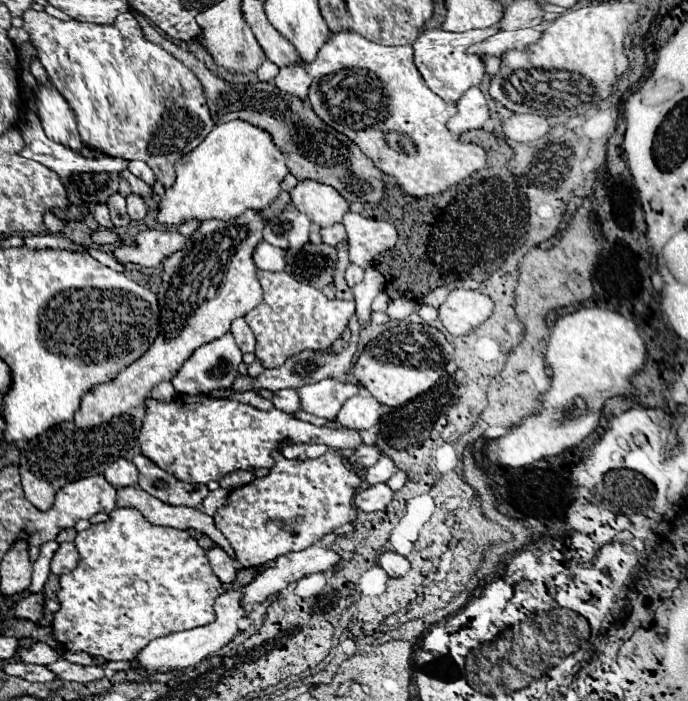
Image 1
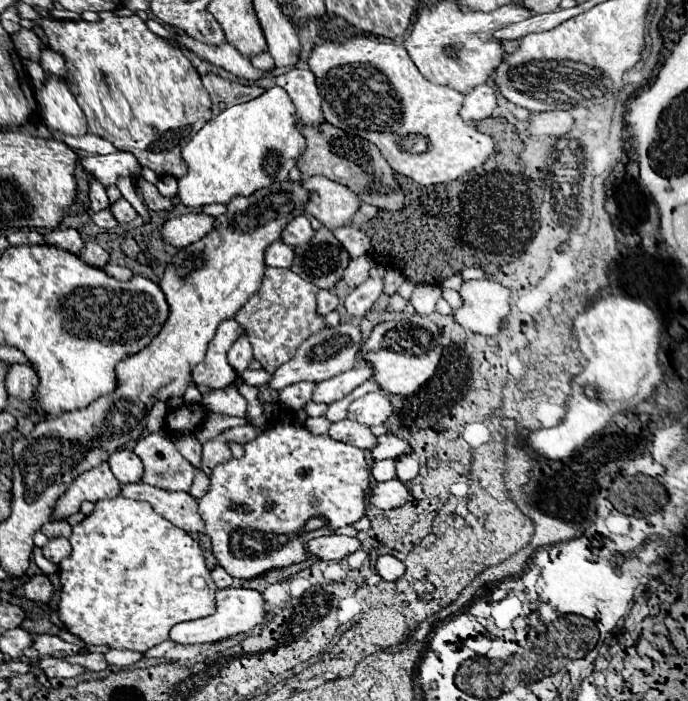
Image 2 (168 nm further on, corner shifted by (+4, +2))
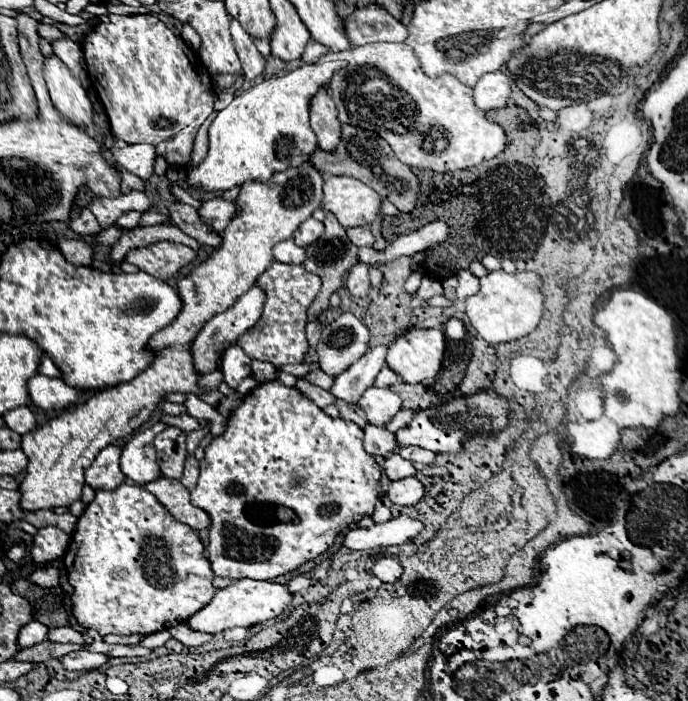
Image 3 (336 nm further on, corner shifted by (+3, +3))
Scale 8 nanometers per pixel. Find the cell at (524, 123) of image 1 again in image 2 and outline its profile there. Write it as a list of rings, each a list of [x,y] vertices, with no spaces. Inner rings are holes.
[[[556,110],[556,112],[538,112],[532,114],[532,118],[528,120],[528,130],[534,136],[542,136],[542,134],[550,134],[550,136],[564,136],[572,130],[574,126],[574,118],[570,112],[566,110]]]

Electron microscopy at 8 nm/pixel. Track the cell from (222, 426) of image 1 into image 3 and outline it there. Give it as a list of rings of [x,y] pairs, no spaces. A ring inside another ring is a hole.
[[[367,425],[363,429],[365,433],[365,451],[371,455],[381,455],[387,457],[389,453],[395,451],[397,443],[395,443],[395,435],[385,431],[383,427],[375,427],[375,425]]]

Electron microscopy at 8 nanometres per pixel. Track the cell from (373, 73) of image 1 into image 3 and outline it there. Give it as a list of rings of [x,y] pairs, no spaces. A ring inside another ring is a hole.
[[[369,43],[351,47],[347,51],[327,53],[319,57],[317,63],[337,59],[347,61],[347,65],[339,69],[329,81],[329,91],[339,111],[339,121],[369,129],[383,137],[401,163],[417,169],[431,169],[437,173],[453,173],[493,159],[505,149],[503,129],[487,121],[485,113],[473,105],[473,91],[453,75],[443,75],[437,79],[427,77],[419,65],[419,59],[407,43]]]

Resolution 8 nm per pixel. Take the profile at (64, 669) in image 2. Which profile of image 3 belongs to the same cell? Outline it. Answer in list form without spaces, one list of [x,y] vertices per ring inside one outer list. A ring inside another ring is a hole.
[[[81,649],[81,651],[73,651],[69,655],[63,655],[59,661],[61,661],[63,669],[67,669],[67,671],[93,671],[93,669],[103,667],[103,663],[107,659],[109,657],[105,657],[105,655]]]

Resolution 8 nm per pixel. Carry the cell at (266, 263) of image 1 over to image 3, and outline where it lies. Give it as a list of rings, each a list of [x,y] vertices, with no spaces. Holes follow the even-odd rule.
[[[287,239],[273,247],[273,257],[275,257],[275,261],[281,261],[281,263],[301,265],[305,261],[305,249],[295,245],[291,239]]]

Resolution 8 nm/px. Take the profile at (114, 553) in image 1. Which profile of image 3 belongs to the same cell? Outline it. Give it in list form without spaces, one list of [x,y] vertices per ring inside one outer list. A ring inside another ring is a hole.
[[[119,485],[115,491],[97,491],[95,493],[95,499],[93,503],[87,505],[87,509],[83,511],[83,515],[79,517],[77,521],[77,527],[75,527],[75,533],[71,535],[71,545],[63,557],[63,565],[67,569],[67,577],[69,577],[69,583],[73,587],[73,595],[71,595],[71,601],[73,601],[73,617],[77,619],[77,623],[85,629],[95,629],[101,637],[109,635],[109,633],[115,633],[115,635],[151,635],[151,633],[157,633],[157,631],[163,631],[163,629],[169,629],[169,627],[175,627],[183,621],[187,621],[191,615],[195,615],[197,611],[201,611],[203,607],[207,607],[215,595],[215,587],[213,587],[213,571],[211,571],[211,565],[209,561],[205,559],[203,555],[203,545],[197,537],[197,533],[175,521],[171,517],[169,511],[165,511],[165,507],[157,501],[157,497],[153,497],[151,493],[147,493],[141,485]]]

